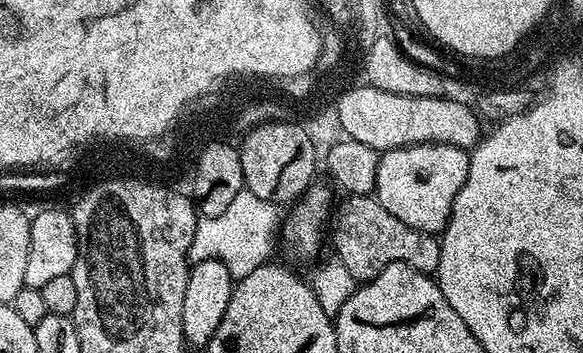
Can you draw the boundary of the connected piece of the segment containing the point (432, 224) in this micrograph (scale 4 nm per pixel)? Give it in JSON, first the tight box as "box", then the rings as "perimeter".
{"box":[374,145,470,234],"perimeter":[[[407,145],[379,154],[374,196],[397,219],[423,233],[443,234],[458,191],[470,171],[470,153],[453,145]]]}

